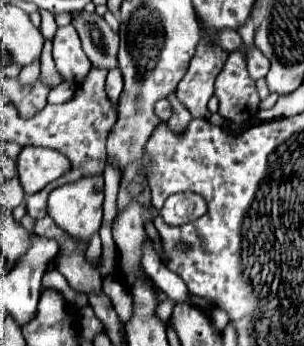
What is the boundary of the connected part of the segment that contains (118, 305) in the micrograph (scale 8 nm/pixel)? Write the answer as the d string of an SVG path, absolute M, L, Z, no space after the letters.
M109 275L109 277L103 279L103 291L111 297L113 307L117 309L117 315L121 319L121 325L125 327L125 323L133 315L133 301L131 301L131 295L129 295L127 287L121 281L117 281L115 277Z

